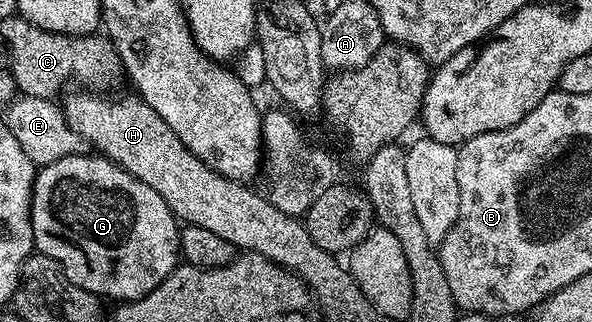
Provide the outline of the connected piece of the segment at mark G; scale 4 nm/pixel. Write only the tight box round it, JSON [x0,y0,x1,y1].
[31,153,181,300]

